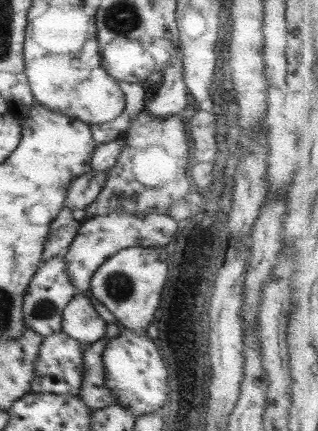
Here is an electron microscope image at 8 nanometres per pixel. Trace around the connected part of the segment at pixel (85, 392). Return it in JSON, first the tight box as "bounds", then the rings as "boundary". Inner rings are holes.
{"bounds":[77,323,121,409],"boundary":[[[106,323],[106,334],[83,350],[83,383],[77,397],[90,408],[101,409],[115,404],[115,395],[105,386],[105,368],[102,355],[109,340],[116,338],[121,329],[116,324]]]}

